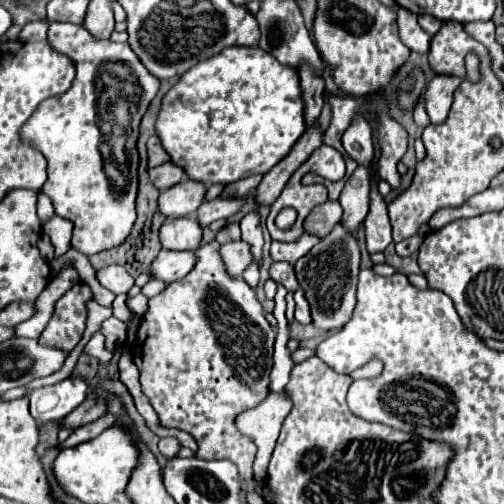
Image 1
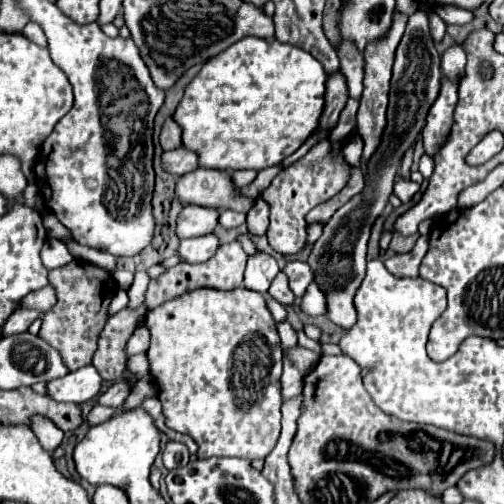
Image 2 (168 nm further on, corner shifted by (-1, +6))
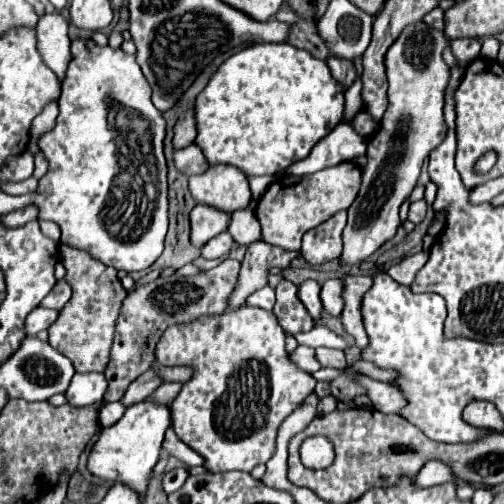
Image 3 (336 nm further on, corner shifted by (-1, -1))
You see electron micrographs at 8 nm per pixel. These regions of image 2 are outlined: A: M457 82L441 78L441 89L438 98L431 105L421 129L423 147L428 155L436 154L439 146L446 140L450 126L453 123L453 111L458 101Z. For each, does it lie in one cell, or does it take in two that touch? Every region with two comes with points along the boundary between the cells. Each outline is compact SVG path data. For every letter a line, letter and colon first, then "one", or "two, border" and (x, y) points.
A: one

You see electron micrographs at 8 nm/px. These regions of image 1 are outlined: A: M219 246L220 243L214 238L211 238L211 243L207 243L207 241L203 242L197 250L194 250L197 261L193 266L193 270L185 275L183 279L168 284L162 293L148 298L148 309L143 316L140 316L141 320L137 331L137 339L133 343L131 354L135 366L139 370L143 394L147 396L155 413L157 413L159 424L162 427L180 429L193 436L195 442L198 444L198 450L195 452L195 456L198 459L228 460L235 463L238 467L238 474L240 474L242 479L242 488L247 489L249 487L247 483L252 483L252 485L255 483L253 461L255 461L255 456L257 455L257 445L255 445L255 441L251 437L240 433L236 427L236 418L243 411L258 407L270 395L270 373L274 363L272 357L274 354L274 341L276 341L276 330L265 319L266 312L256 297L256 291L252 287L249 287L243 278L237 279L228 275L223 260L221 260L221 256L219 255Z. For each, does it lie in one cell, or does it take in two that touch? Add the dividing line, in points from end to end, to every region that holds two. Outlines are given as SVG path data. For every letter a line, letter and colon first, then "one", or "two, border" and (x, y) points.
A: one

